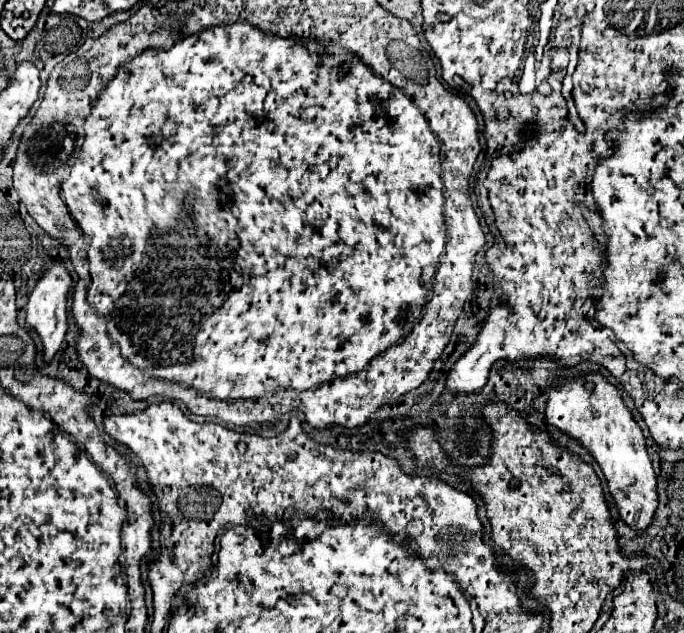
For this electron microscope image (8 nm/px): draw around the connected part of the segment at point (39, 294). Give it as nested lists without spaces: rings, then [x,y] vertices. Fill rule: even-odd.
[[[56,262],[36,284],[36,288],[32,290],[30,298],[28,298],[28,306],[26,306],[26,326],[34,328],[38,332],[38,336],[42,338],[42,352],[44,352],[44,360],[50,362],[52,356],[58,352],[64,334],[66,334],[66,294],[70,290],[70,274],[66,272],[62,262]]]

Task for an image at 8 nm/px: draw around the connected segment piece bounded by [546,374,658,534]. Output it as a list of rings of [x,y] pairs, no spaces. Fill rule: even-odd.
[[[586,374],[570,382],[562,380],[548,388],[546,394],[548,424],[556,426],[560,432],[584,444],[584,448],[594,456],[594,460],[604,472],[608,490],[614,498],[620,518],[634,528],[636,534],[642,534],[652,524],[658,506],[656,474],[652,468],[652,460],[646,452],[642,430],[632,418],[626,404],[622,402],[618,388],[612,386],[600,374]]]

